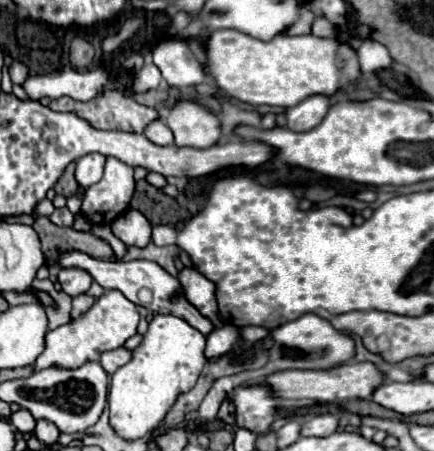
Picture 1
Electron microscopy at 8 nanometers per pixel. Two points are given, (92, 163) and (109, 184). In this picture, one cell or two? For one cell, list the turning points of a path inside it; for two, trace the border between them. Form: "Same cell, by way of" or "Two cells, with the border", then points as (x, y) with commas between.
Two cells, with the border (85, 189), (93, 184), (97, 184), (103, 177), (106, 157)

